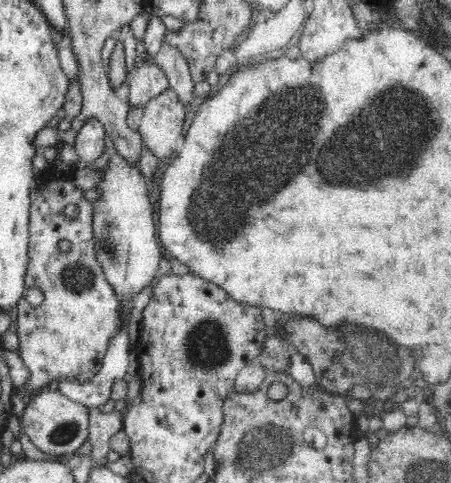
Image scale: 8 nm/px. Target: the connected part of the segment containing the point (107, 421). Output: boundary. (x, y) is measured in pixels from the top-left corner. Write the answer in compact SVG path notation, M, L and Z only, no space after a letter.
M122 405L108 407L104 412L100 408L89 408L89 442L92 444L91 459L95 466L108 463L110 438L123 430L121 419Z

